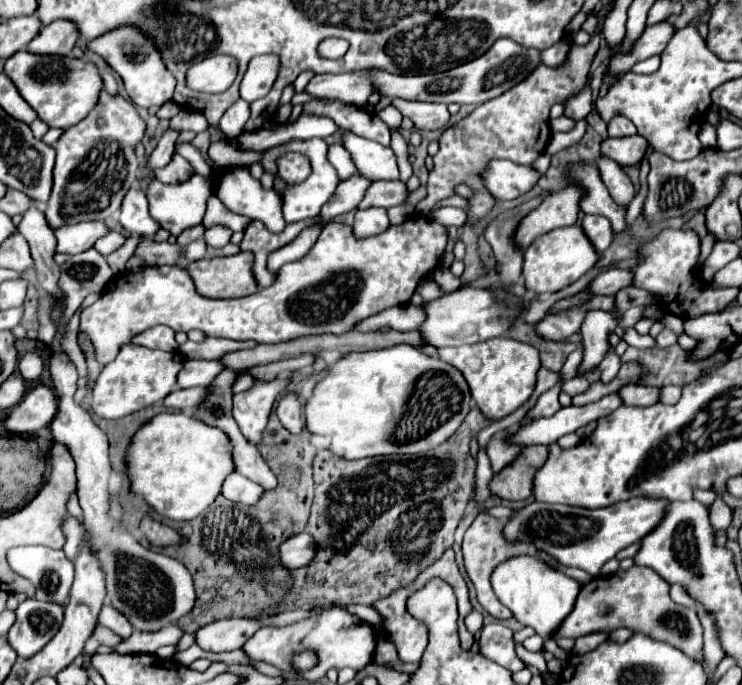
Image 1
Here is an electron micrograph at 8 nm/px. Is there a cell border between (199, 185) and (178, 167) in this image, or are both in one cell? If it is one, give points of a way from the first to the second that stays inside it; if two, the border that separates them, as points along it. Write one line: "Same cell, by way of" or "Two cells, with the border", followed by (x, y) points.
Two cells, with the border (154, 177), (164, 183), (176, 184), (184, 182), (194, 173)

